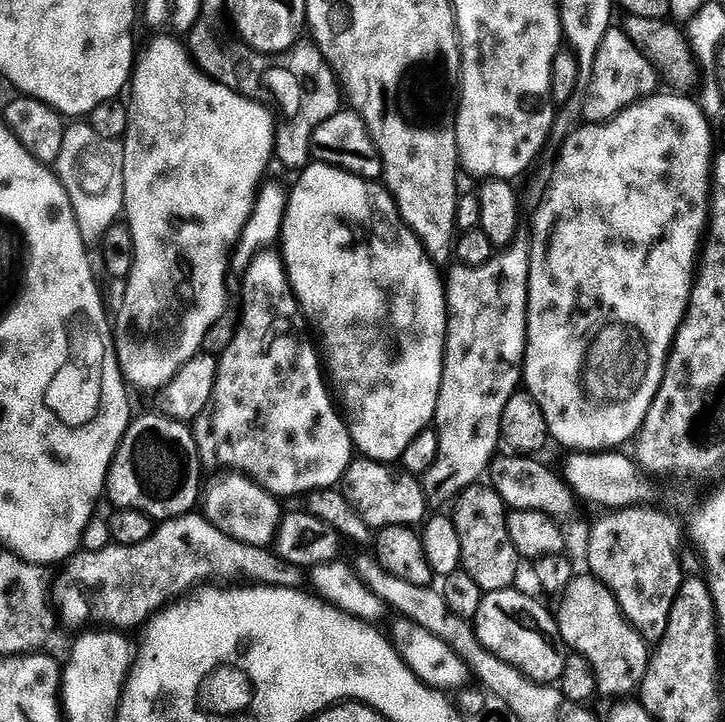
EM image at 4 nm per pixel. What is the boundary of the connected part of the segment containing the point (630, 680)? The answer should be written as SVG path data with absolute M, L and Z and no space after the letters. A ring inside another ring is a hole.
M591 574L573 575L568 588L559 597L560 638L577 656L584 656L594 666L599 695L628 698L637 691L648 669L650 645L639 630L622 614L614 594Z

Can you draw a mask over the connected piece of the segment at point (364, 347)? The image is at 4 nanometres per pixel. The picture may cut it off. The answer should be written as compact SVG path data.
M309 163L299 173L299 176L300 181L297 182L296 189L292 188L288 197L288 209L285 210L284 224L278 241L278 248L284 260L284 269L288 272L292 293L295 294L304 319L310 325L314 336L314 331L316 331L315 339L318 341L318 352L322 357L327 379L342 405L342 412L346 417L348 433L352 435L355 451L361 457L377 460L379 464L392 464L399 461L406 446L410 446L414 437L425 431L436 418L436 403L444 373L444 347L448 341L446 284L441 276L439 278L436 274L438 273L437 267L428 259L424 247L420 244L415 233L400 219L394 200L388 195L388 189L379 183L365 180L364 177L355 176L349 172L343 172L340 168L329 164Z

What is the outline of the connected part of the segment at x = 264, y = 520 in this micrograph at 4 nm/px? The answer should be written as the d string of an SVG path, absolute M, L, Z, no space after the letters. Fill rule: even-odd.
M227 473L226 478L222 479L218 484L214 485L208 492L205 493L203 508L204 515L212 525L218 526L226 535L238 541L244 541L247 545L258 545L267 547L273 536L277 533L280 521L283 519L284 510L281 510L281 504L277 497L270 495L264 488L258 486L254 481L249 479L244 473Z

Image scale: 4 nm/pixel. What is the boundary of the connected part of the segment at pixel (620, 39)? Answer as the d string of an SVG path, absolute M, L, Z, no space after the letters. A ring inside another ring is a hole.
M610 30L606 38L602 38L602 46L598 46L598 54L594 58L592 74L587 77L586 88L587 84L583 119L590 124L604 124L607 120L613 120L620 112L625 112L632 104L637 104L648 96L657 95L659 88L656 87L661 87L662 76L646 54L638 50L627 32Z

